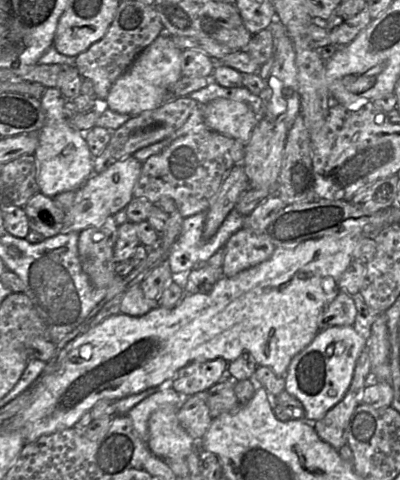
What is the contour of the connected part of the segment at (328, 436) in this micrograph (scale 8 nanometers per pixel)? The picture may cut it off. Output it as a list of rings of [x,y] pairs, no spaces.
[[[348,390],[343,399],[314,423],[318,436],[337,451],[348,444],[348,425],[356,407],[361,404],[362,394]]]

